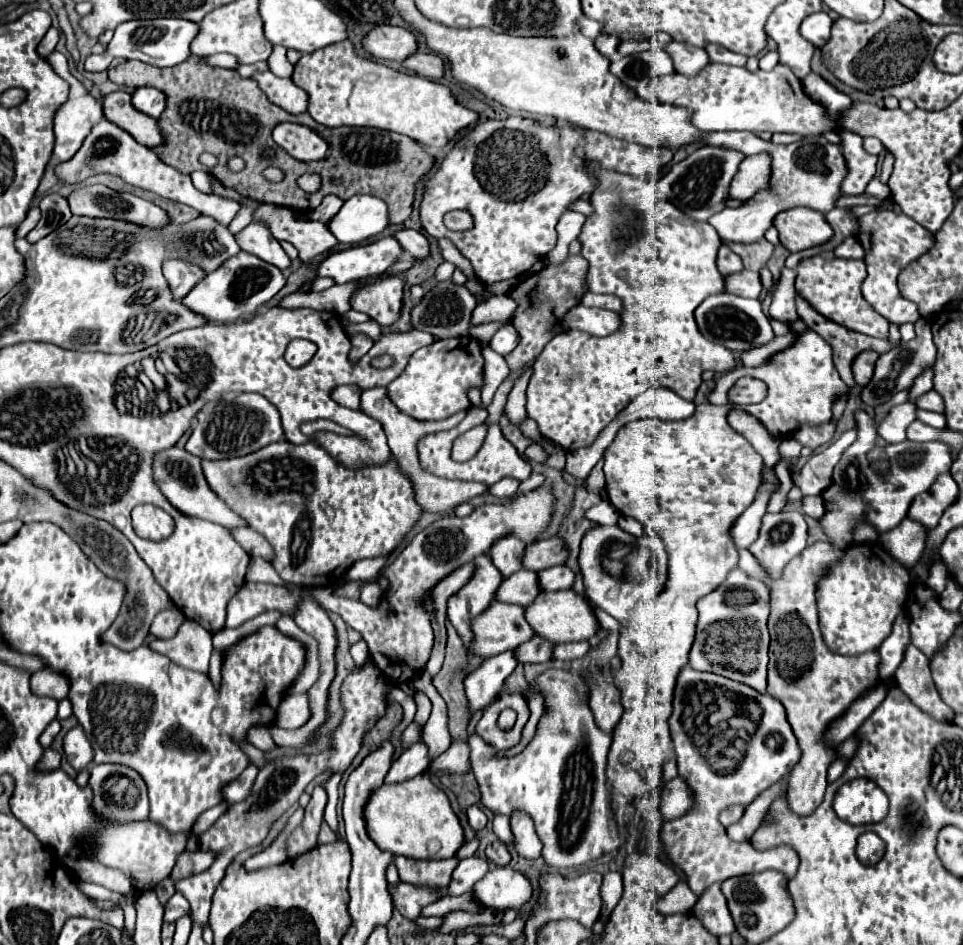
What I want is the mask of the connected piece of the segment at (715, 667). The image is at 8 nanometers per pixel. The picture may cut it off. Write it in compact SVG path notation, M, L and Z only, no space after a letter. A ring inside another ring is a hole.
M733 570L729 578L711 594L697 602L699 624L691 650L689 666L701 672L713 672L743 682L757 692L767 688L767 648L769 648L769 602L771 590L765 582L749 578L741 570Z

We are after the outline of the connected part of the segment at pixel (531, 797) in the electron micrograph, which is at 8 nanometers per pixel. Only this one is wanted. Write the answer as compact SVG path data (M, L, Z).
M547 670L533 682L529 688L523 690L525 696L531 692L543 692L545 694L545 708L549 708L547 714L541 716L537 724L537 734L529 742L529 746L515 758L495 758L497 750L489 744L485 744L477 734L469 738L471 748L471 766L479 782L481 790L481 802L495 814L503 814L511 818L513 812L525 812L533 824L535 830L543 842L541 856L545 858L545 864L551 868L575 868L587 862L593 862L601 858L603 854L617 850L623 840L615 840L613 836L613 824L609 818L609 790L605 786L605 766L607 766L607 752L611 746L609 734L601 734L597 730L597 724L593 722L593 714L589 706L581 706L575 686L581 678L577 674L571 674L567 670Z

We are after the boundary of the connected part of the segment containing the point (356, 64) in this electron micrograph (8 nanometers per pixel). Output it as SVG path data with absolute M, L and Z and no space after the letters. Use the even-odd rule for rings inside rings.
M345 40L337 46L303 54L295 64L293 82L309 96L307 112L323 126L369 126L405 134L419 144L443 148L455 134L479 120L479 114L461 106L445 84L417 74L399 72L385 64L361 58L355 46Z

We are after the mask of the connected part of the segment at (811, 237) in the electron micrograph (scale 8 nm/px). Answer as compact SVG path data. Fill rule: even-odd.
M793 208L793 210L785 210L785 212L777 214L775 228L779 230L781 244L789 252L799 252L799 250L807 250L807 248L813 248L813 246L821 246L827 240L831 240L831 236L833 236L833 228L825 220L825 214L811 210L811 208Z

